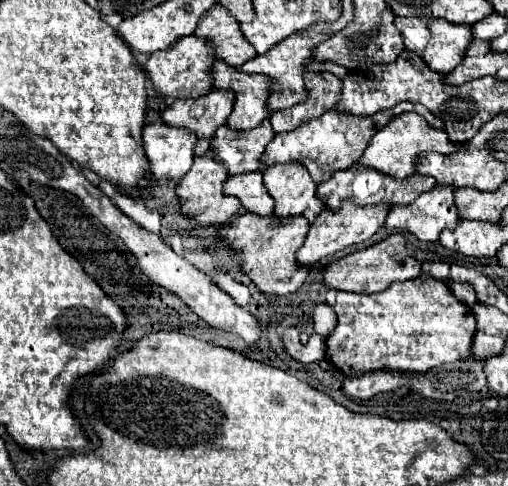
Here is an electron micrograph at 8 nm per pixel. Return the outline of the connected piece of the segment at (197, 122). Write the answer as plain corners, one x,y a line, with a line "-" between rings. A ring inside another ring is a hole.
210,91
198,99
178,99
172,101
160,119
170,127
186,127
196,133
198,143
194,155
204,155
210,149
210,139
220,125
226,125
226,117
234,105
234,93
230,91

